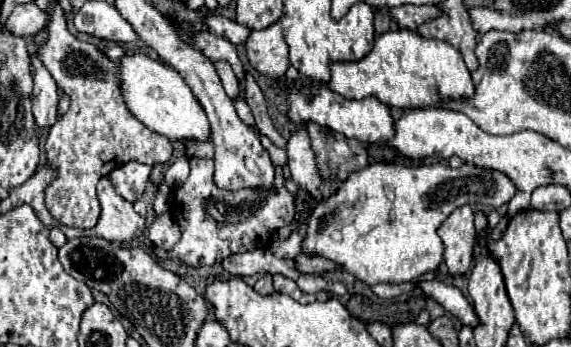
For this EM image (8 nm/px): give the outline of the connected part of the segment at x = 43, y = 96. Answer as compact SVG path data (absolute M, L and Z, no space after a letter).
M31 54L31 64L35 66L35 88L33 88L33 114L41 132L45 132L57 120L57 84L49 70L43 66L39 54Z

